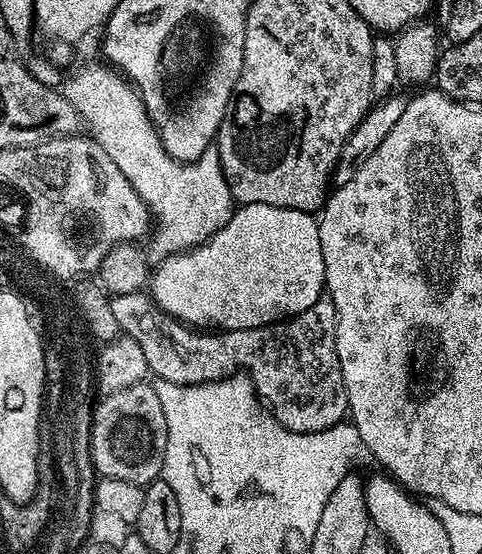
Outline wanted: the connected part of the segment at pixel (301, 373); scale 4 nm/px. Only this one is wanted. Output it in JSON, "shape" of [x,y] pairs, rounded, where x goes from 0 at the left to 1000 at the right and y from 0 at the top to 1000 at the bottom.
{"shape":[[[303,527],[241,531],[228,538],[228,549],[251,601],[290,621],[299,634],[299,650],[307,650],[311,659],[309,673],[322,684],[363,690],[376,697],[413,697],[419,690],[448,690],[481,675],[508,671],[527,693],[527,706],[568,749],[571,758],[589,774],[624,783],[678,776],[720,753],[714,679],[697,635],[693,605],[693,552],[683,536],[668,534],[635,561],[622,563],[610,574],[595,574],[589,581],[566,581],[562,588],[521,596],[467,599],[421,599],[417,594],[380,585],[317,551],[313,532]]]}

